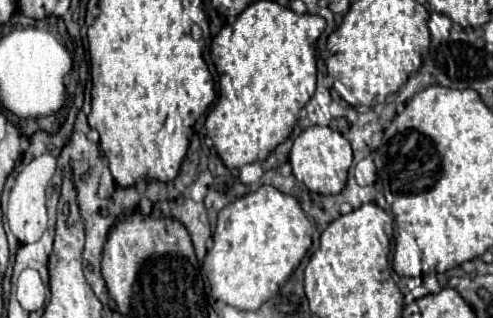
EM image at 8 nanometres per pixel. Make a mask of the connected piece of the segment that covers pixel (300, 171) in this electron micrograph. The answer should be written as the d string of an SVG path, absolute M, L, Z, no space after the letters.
M313 125L305 129L293 141L293 149L289 153L289 163L293 167L293 175L297 177L297 181L303 181L309 191L321 193L321 195L341 193L347 181L347 171L351 167L351 161L353 161L353 151L349 141L339 131L333 131L321 125Z

